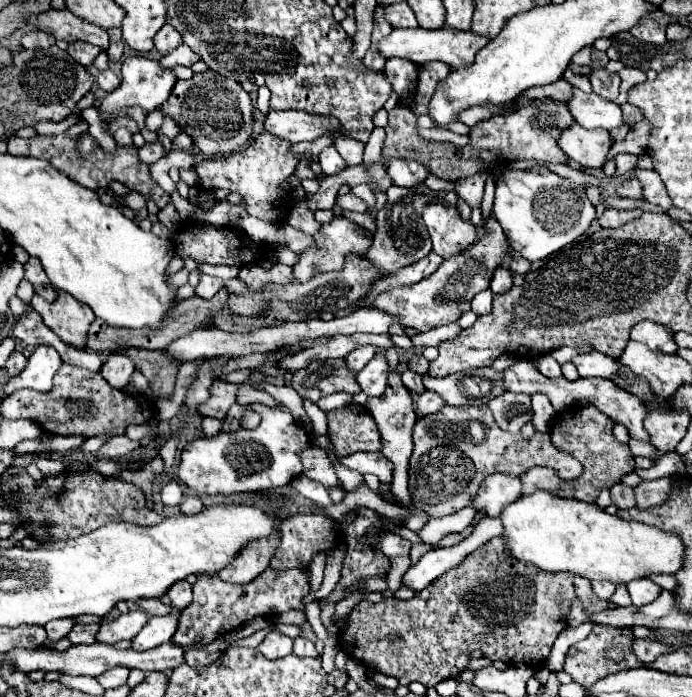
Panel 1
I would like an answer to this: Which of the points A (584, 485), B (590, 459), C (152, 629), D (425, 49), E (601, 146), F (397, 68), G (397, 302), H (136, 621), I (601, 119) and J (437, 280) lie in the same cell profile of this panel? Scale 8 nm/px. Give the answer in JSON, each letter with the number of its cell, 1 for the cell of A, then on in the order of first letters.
{"A":1,"B":1,"C":2,"D":3,"E":4,"F":5,"G":6,"H":7,"I":8,"J":6}

